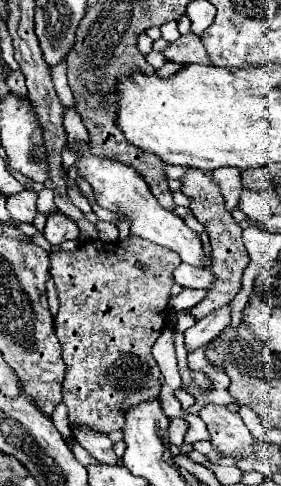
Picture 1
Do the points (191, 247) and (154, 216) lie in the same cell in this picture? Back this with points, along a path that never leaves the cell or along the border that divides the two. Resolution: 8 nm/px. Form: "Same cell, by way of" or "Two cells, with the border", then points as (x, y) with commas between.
Same cell, by way of (171, 232)

